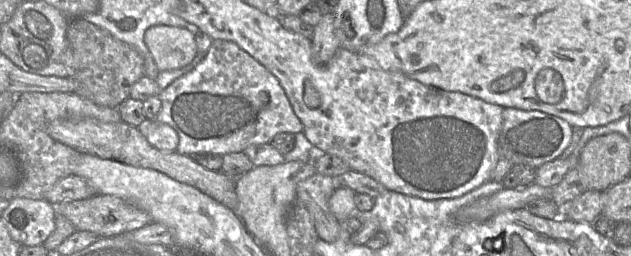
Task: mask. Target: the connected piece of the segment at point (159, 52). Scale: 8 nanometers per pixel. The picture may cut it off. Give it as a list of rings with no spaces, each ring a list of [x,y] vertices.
[[[152,26],[144,40],[159,71],[180,69],[197,54],[195,33],[185,27]]]

